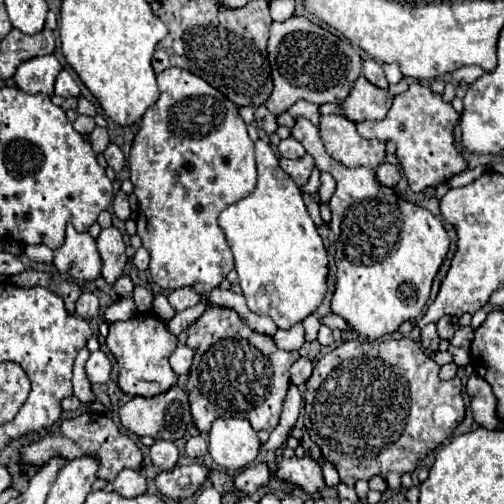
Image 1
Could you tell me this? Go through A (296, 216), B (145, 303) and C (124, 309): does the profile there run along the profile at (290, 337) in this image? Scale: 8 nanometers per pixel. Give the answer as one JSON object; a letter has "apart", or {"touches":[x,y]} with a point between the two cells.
{"A":{"touches":[291,326]},"B":"apart","C":"apart"}

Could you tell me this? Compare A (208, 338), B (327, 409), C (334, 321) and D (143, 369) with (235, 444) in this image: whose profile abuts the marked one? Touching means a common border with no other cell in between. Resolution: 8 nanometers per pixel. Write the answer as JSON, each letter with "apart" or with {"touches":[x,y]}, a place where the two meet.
{"A":{"touches":[232,417]},"B":"apart","C":"apart","D":"apart"}

